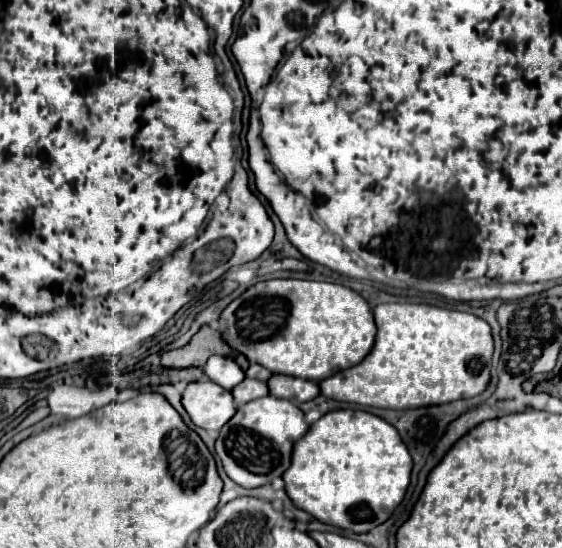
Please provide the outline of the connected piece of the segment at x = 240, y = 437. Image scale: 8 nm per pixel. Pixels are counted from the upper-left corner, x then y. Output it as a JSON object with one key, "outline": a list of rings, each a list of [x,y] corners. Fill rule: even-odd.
{"outline":[[[264,396],[264,398],[256,398],[250,400],[242,406],[238,406],[236,414],[230,418],[230,422],[226,422],[226,426],[222,426],[220,436],[216,438],[216,454],[222,460],[224,472],[242,488],[258,488],[264,484],[270,484],[274,478],[282,476],[286,472],[286,468],[290,466],[290,454],[294,444],[306,434],[308,424],[304,422],[304,412],[292,404],[290,400],[278,400],[274,396]]]}

